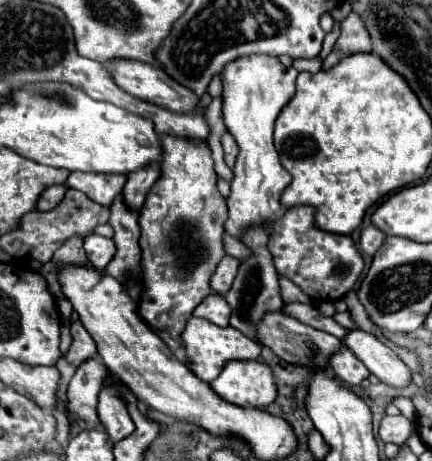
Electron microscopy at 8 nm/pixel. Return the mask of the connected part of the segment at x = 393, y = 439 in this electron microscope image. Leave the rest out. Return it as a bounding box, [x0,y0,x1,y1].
[380,415,412,443]

